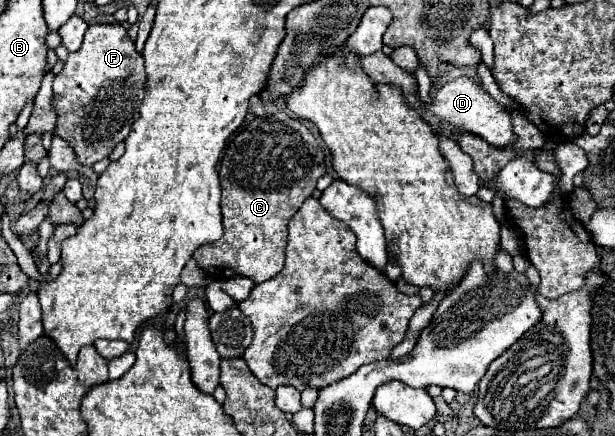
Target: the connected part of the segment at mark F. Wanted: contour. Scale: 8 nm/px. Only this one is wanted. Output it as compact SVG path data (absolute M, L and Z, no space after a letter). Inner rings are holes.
M92 24L84 36L84 42L78 52L72 52L60 74L54 78L54 110L58 114L54 134L64 138L74 150L76 158L84 166L92 166L94 162L106 158L114 144L118 144L130 124L136 120L142 98L144 98L144 58L136 52L128 30L122 24Z

